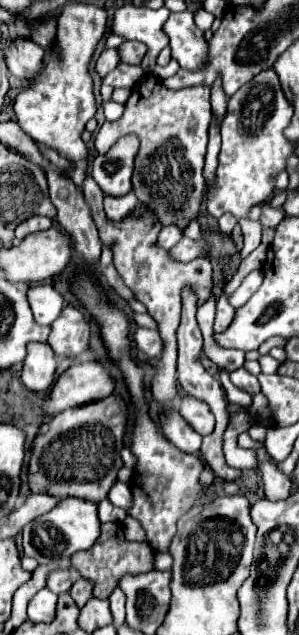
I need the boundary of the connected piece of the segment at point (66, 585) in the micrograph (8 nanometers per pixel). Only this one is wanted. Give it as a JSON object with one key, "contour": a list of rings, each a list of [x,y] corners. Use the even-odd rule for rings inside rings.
{"contour":[[[52,570],[46,576],[46,588],[52,590],[54,594],[68,592],[74,582],[74,572],[72,570]]]}

